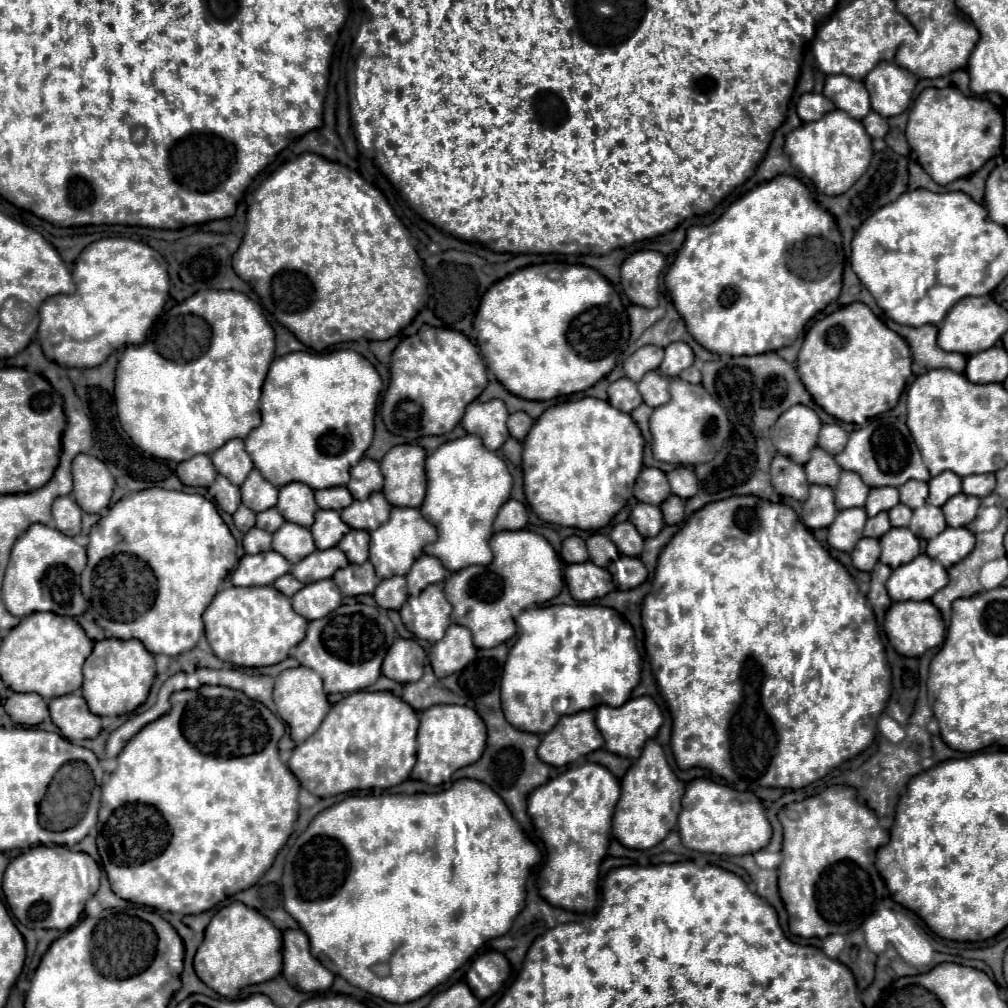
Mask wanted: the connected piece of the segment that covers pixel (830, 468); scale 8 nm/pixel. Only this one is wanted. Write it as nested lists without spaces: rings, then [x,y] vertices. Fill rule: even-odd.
[[[812,450],[812,458],[810,462],[804,464],[806,476],[810,484],[826,484],[826,486],[836,486],[838,478],[840,478],[840,466],[836,466],[836,460],[832,454],[828,454],[826,450]]]

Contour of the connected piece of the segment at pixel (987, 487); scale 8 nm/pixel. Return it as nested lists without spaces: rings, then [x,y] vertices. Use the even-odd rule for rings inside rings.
[[[972,474],[962,480],[962,492],[970,496],[988,496],[996,488],[994,474]]]

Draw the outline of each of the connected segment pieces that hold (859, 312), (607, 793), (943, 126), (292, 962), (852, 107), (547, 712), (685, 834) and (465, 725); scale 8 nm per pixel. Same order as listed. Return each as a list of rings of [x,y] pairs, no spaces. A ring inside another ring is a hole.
[[[854,302],[818,320],[804,336],[796,368],[818,406],[842,422],[864,424],[868,418],[892,410],[908,378],[912,377],[908,344],[884,326],[872,310]]]
[[[594,762],[568,768],[530,794],[528,814],[546,846],[546,864],[540,870],[538,890],[552,906],[572,912],[594,910],[598,868],[608,850],[612,814],[618,798],[620,782],[608,768]]]
[[[926,88],[914,100],[906,126],[906,140],[916,152],[920,166],[936,184],[948,184],[980,170],[986,160],[1000,154],[1004,118],[990,100],[964,96],[958,88]]]
[[[284,930],[284,978],[302,992],[326,992],[334,974],[326,970],[312,954],[308,936],[302,930]]]
[[[844,74],[826,76],[822,94],[830,98],[836,104],[836,108],[844,110],[850,118],[856,118],[856,120],[862,120],[864,114],[868,114],[871,110],[868,90],[864,88],[864,82]]]
[[[598,604],[538,606],[524,610],[516,624],[520,636],[504,664],[502,710],[518,730],[546,734],[556,726],[558,714],[592,710],[600,702],[622,706],[640,682],[634,630],[612,608]]]
[[[696,778],[688,782],[677,826],[682,844],[686,848],[710,854],[752,854],[762,850],[772,836],[770,822],[766,820],[764,806],[758,796],[754,796],[752,792],[740,792],[732,786],[716,784],[706,778]]]
[[[436,704],[420,712],[418,756],[416,766],[412,770],[412,778],[424,780],[434,786],[448,782],[458,768],[476,762],[484,752],[484,746],[486,746],[486,724],[472,708],[458,704]]]

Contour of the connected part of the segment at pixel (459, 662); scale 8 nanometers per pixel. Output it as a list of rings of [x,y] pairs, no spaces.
[[[450,624],[446,636],[432,646],[428,658],[438,678],[446,678],[466,668],[476,658],[470,630],[458,624]]]

